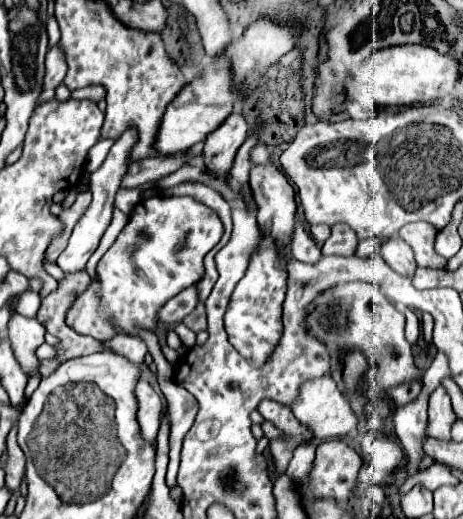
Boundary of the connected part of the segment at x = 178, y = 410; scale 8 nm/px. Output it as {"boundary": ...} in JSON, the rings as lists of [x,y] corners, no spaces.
{"boundary":[[[141,331],[139,335],[145,339],[145,343],[149,347],[149,353],[153,355],[153,361],[157,365],[157,381],[159,381],[159,387],[161,387],[165,399],[167,399],[167,411],[169,411],[169,417],[171,417],[171,437],[169,437],[171,451],[169,451],[167,485],[177,487],[181,439],[195,421],[197,401],[195,401],[195,397],[191,397],[191,393],[185,393],[185,389],[179,389],[179,385],[173,385],[173,381],[171,381],[173,367],[169,367],[163,353],[159,351],[159,339],[149,331]]]}

